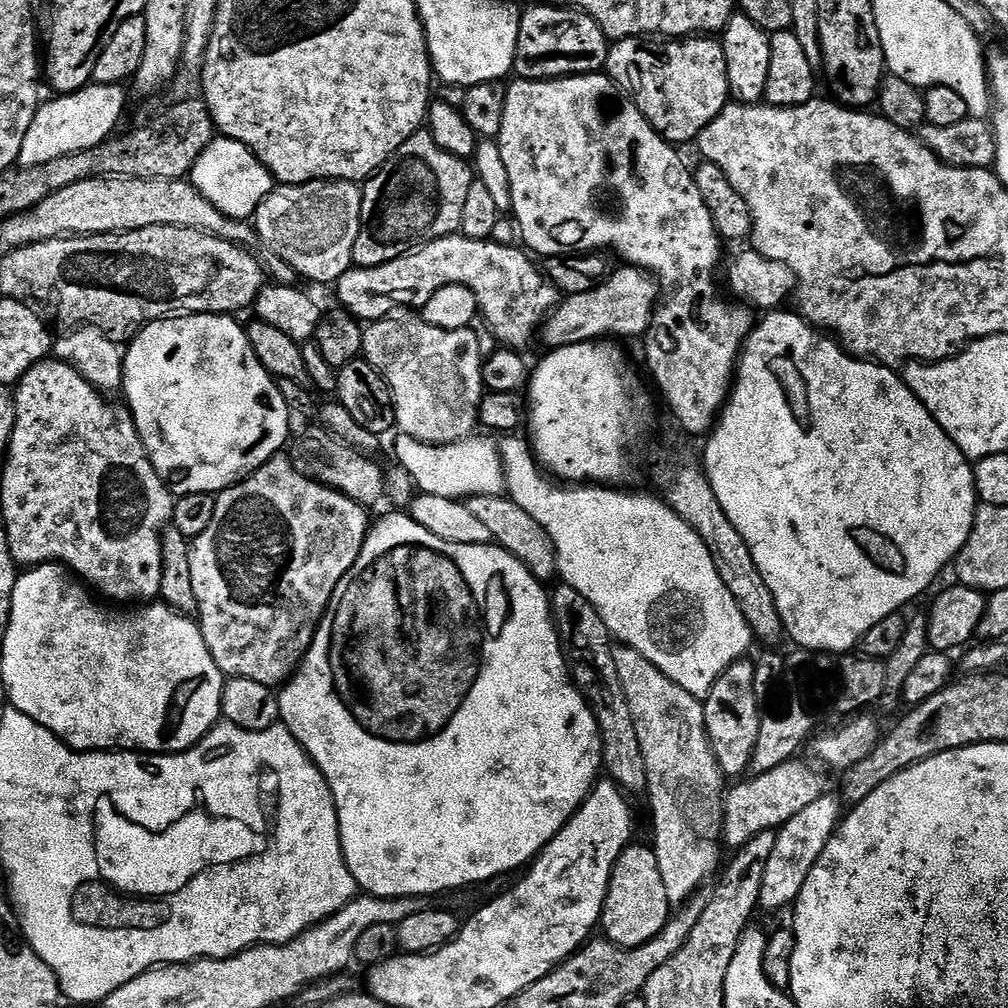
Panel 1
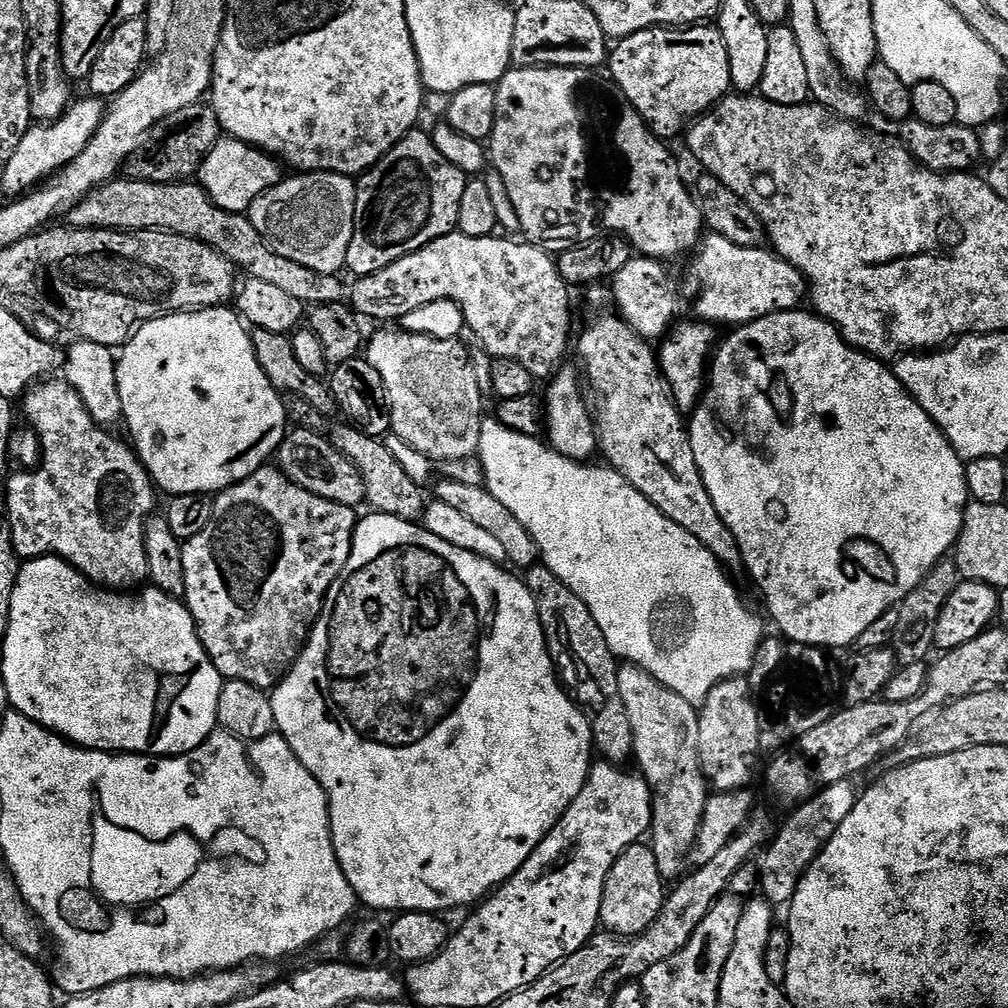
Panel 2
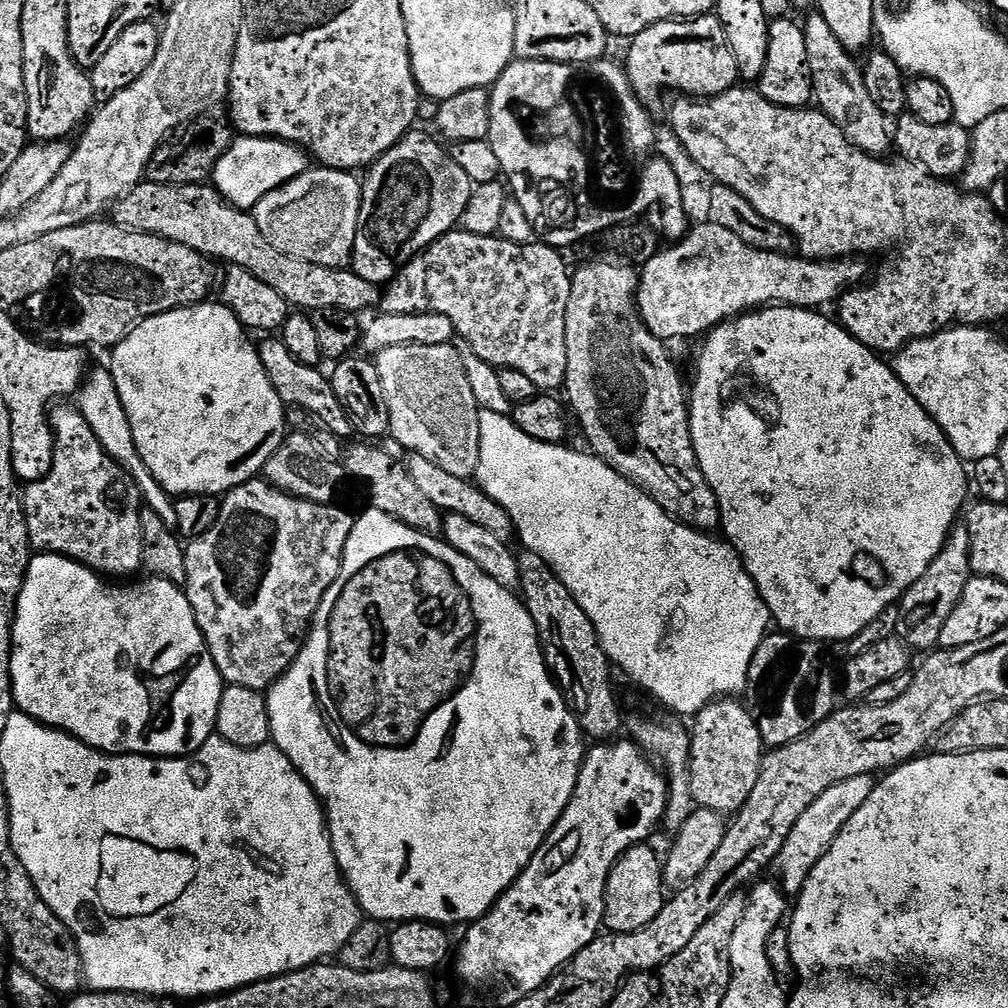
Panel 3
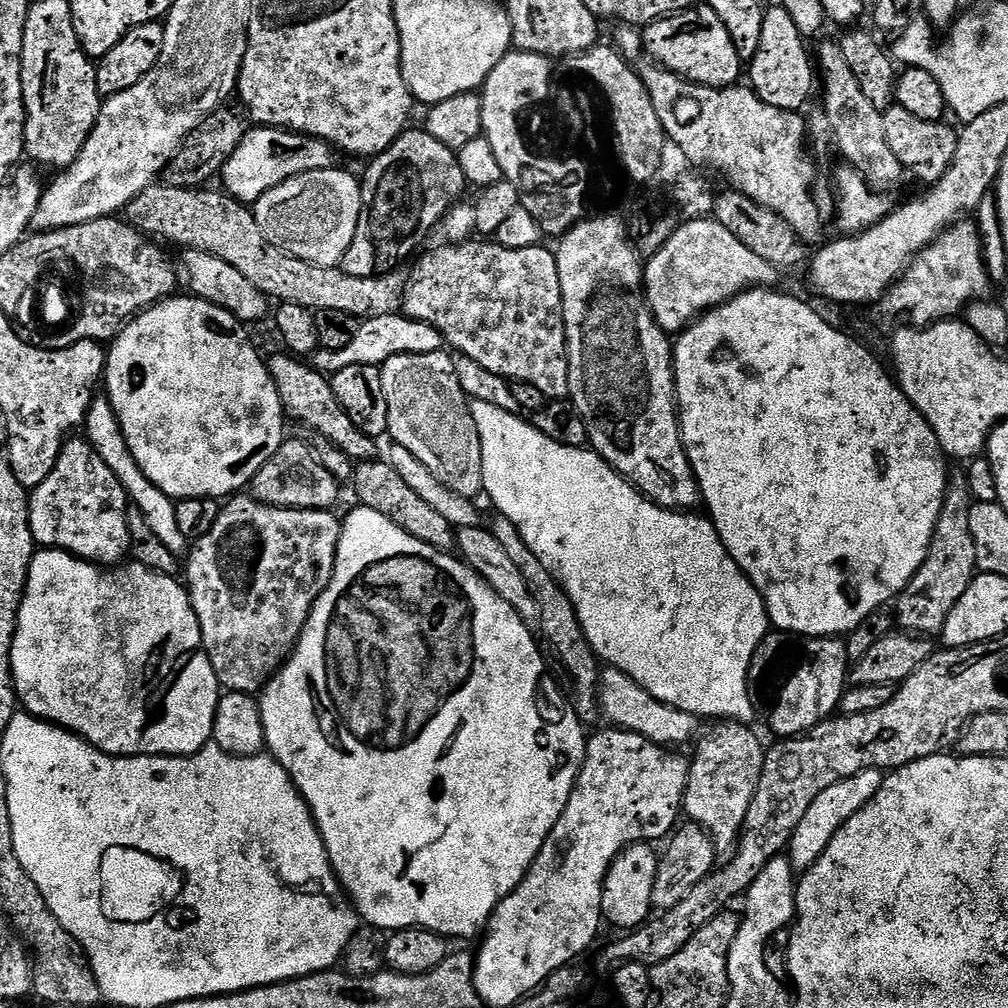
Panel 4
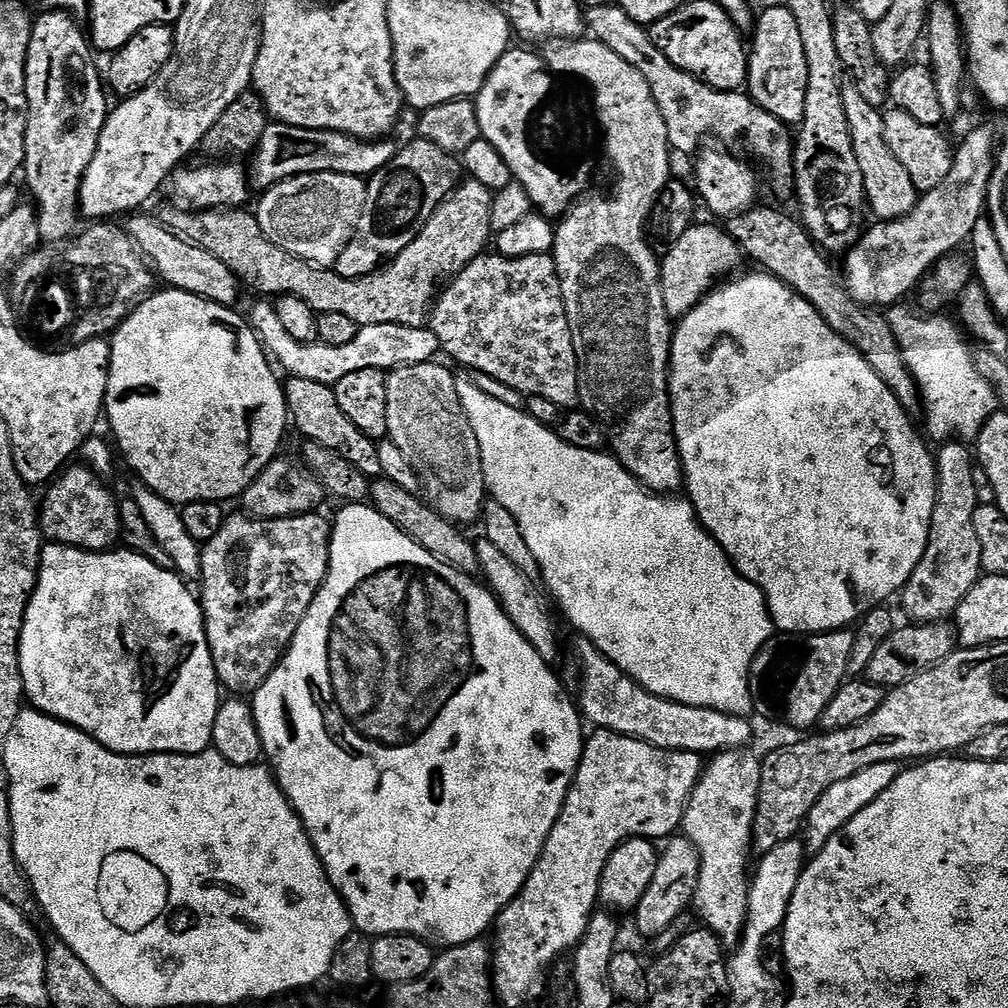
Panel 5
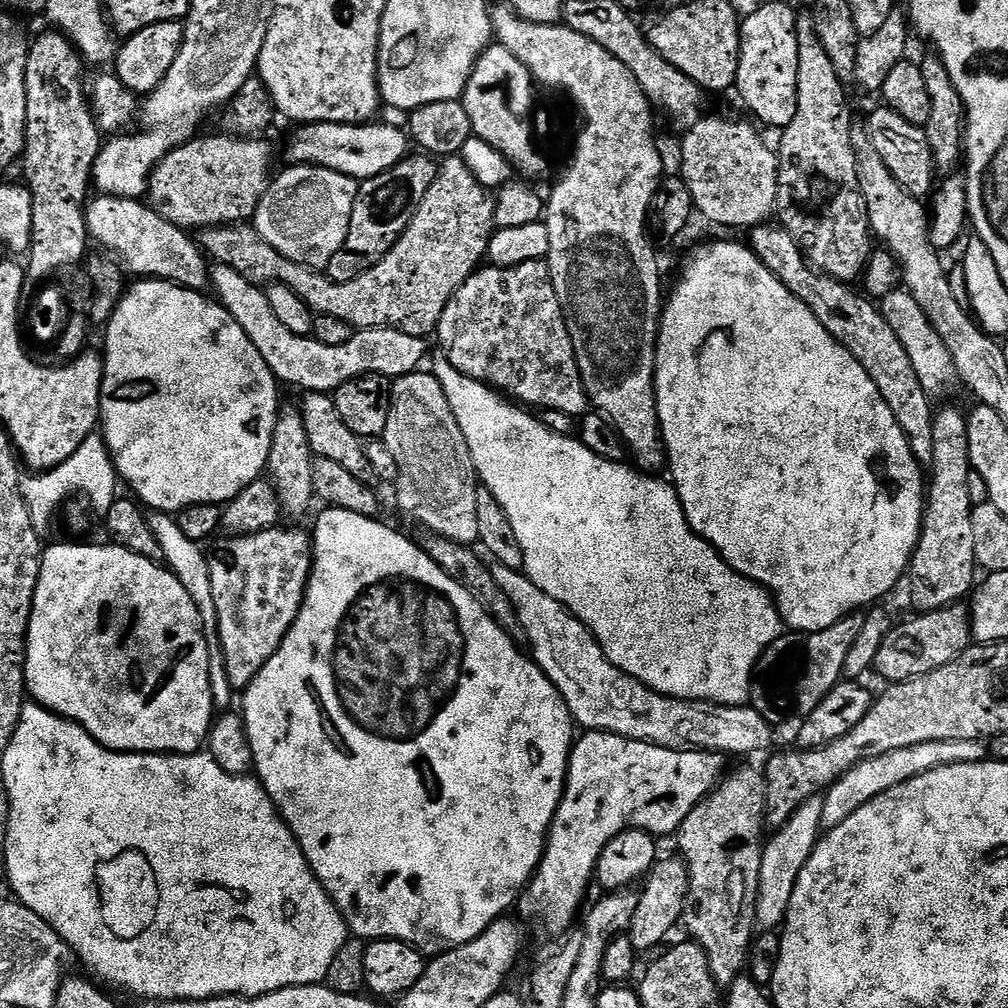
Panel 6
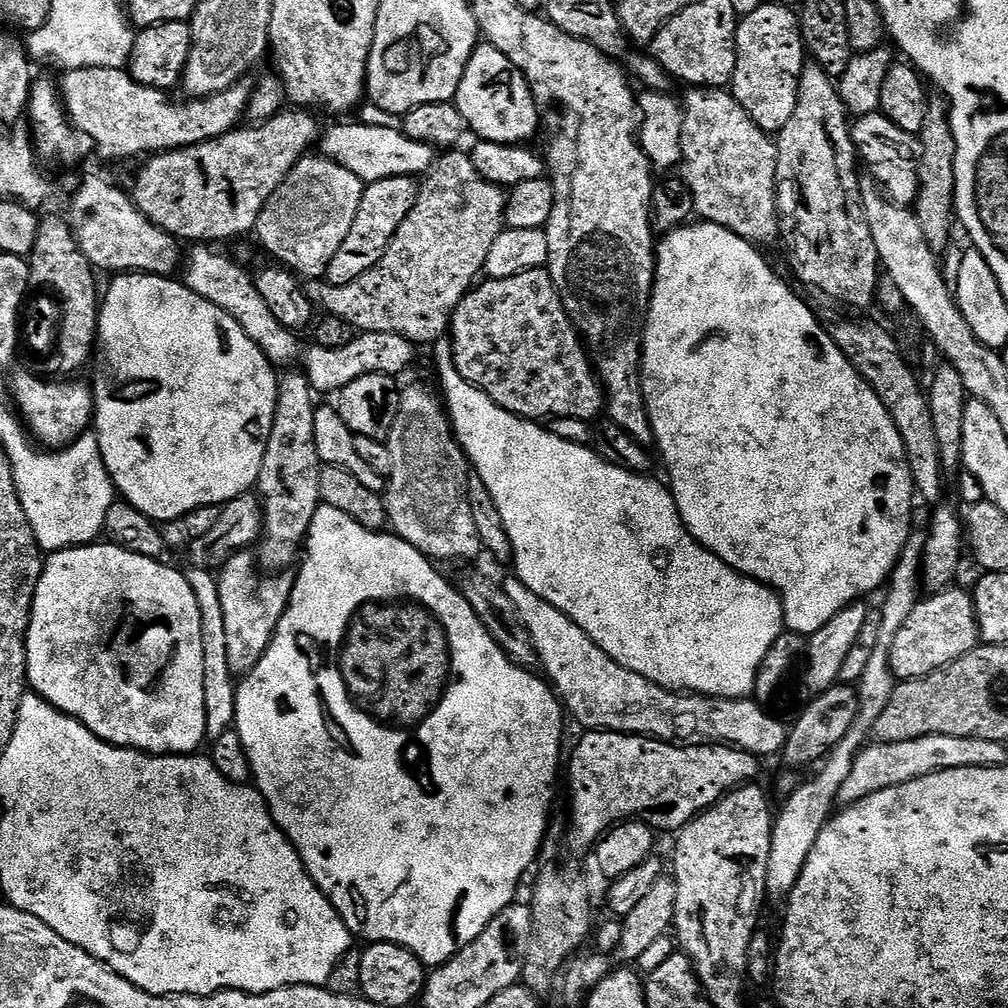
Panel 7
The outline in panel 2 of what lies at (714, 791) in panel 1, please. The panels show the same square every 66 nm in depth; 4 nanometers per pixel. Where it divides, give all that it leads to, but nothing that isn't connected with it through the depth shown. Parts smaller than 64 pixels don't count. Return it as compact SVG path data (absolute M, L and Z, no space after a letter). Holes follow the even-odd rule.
M637 664L619 665L618 690L622 690L622 702L626 702L630 730L634 730L635 767L652 791L650 847L658 858L658 870L665 881L672 882L685 871L684 863L689 863L710 795L710 785L704 779L704 765L698 754L700 713L697 705L662 686Z

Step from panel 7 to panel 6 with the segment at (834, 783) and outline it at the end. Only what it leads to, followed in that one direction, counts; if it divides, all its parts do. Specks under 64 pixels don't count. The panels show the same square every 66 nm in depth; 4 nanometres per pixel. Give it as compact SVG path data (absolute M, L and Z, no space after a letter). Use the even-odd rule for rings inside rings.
M818 795L802 802L802 806L794 810L792 817L767 837L762 854L762 874L756 895L756 922L761 929L776 930L783 925L784 915L788 913L790 894L794 894L794 886L798 882L798 874L802 874L810 854L816 849L816 844L822 835L820 819L823 800L823 795Z

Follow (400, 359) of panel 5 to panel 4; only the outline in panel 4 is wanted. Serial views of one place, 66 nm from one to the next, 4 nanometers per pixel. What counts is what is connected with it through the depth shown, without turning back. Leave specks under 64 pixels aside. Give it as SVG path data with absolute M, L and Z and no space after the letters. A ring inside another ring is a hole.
M403 314L379 316L364 320L360 325L354 342L342 350L320 350L315 353L314 366L320 372L331 374L338 370L346 370L346 366L370 366L371 364L383 366L390 358L402 354L430 354L441 351L446 341L434 326L421 320L412 320Z

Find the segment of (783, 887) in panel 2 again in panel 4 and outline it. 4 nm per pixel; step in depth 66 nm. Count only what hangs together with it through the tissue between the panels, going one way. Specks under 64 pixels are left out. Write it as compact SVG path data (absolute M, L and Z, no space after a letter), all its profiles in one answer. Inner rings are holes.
M871 768L841 783L835 783L834 786L818 794L813 805L806 810L802 822L798 824L788 847L788 857L793 871L803 874L816 864L818 858L825 852L826 846L833 840L834 834L876 796L884 777L881 769Z

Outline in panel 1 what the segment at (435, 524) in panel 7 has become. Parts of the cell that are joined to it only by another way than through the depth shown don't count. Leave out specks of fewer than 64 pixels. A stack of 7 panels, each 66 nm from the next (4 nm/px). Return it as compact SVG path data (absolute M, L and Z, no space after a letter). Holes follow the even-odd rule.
M396 310L364 329L363 359L388 383L396 407L396 428L424 444L452 444L466 440L477 431L480 399L484 387L485 353L480 353L480 340L471 327L442 330L430 326L423 315L412 310Z

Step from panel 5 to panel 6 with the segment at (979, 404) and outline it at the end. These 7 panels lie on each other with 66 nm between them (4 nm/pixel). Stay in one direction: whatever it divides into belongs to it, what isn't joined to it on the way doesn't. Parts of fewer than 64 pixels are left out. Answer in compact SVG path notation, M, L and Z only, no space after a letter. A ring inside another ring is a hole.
M897 286L890 294L879 297L878 307L882 318L886 318L886 322L890 325L890 330L898 334L898 342L902 342L906 354L910 354L910 362L918 374L918 382L922 382L929 396L939 397L939 392L944 392L952 383L957 383L956 366L952 361L950 350L946 348L946 342L938 335L931 321L926 318L926 314L918 306L911 292Z

